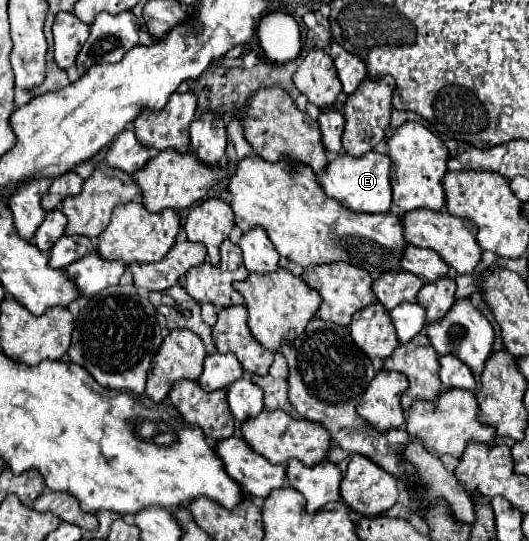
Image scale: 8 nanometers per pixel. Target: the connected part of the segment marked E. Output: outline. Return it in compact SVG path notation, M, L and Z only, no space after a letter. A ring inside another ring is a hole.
M377 151L365 153L363 157L349 157L341 155L339 159L331 161L327 171L319 175L319 183L323 191L331 197L341 201L343 205L351 207L353 211L363 213L383 213L391 207L391 159L389 155L381 155Z

